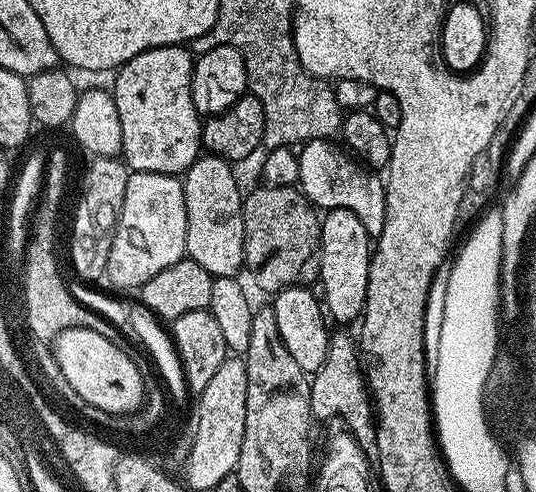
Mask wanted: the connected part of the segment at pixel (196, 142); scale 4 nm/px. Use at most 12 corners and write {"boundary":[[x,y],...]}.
{"boundary":[[184,45],[138,53],[110,90],[129,172],[201,154]]}

